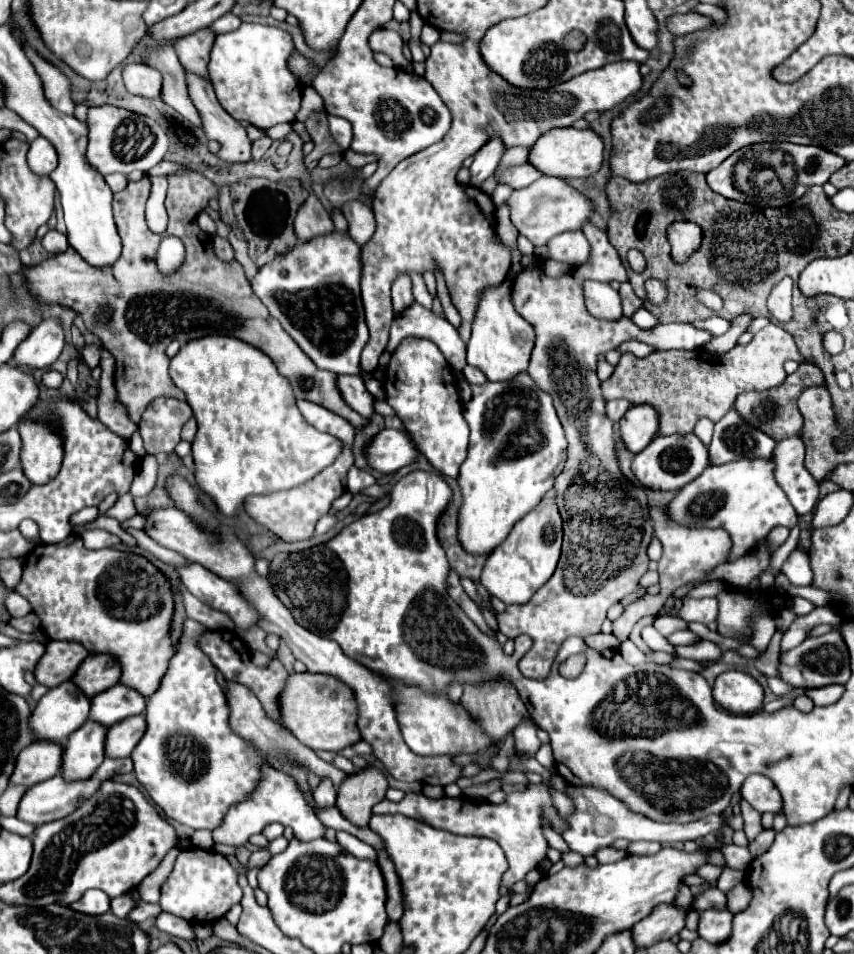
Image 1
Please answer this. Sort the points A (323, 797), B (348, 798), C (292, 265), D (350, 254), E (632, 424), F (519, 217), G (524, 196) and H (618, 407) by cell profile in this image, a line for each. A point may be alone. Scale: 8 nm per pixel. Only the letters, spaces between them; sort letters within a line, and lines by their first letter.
A
B
C D
E
F G
H

